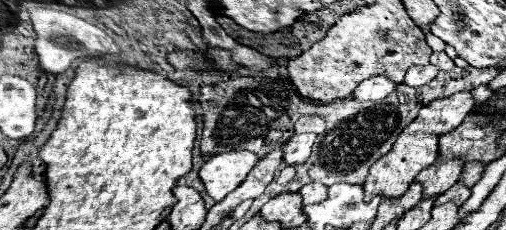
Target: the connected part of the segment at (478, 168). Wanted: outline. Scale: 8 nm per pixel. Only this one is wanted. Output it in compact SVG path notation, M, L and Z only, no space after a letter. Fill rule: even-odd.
M467 162L465 168L463 168L463 178L461 178L461 182L463 182L465 186L473 188L473 186L479 182L479 178L483 176L483 170L485 170L485 164L481 164L481 162Z

